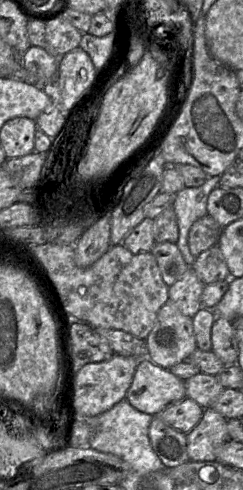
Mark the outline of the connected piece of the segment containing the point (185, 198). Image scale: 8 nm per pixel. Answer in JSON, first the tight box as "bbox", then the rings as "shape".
{"bbox":[173,176,220,267],"shape":[[[209,176],[206,182],[199,187],[184,187],[179,191],[173,202],[176,213],[179,238],[176,242],[185,262],[191,267],[196,259],[188,245],[188,235],[195,221],[207,215],[208,196],[219,186],[220,176]]]}

